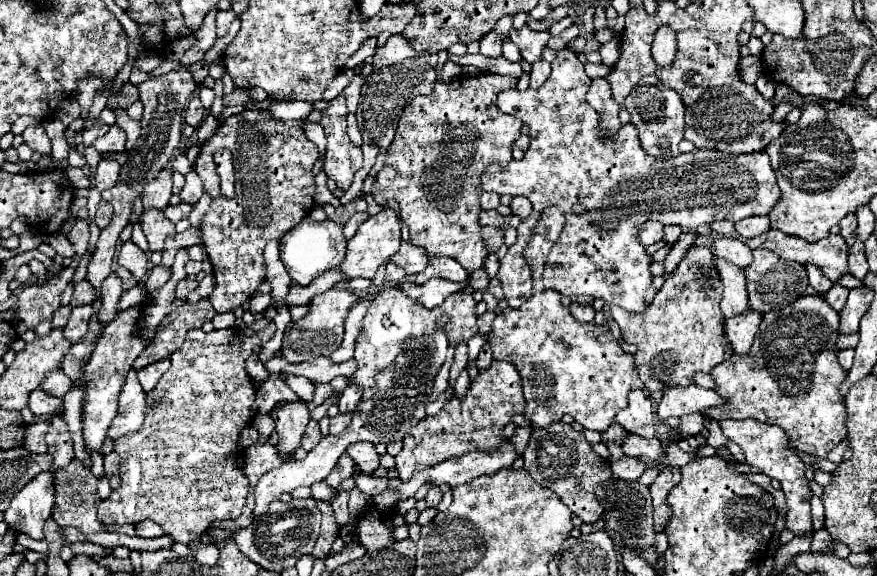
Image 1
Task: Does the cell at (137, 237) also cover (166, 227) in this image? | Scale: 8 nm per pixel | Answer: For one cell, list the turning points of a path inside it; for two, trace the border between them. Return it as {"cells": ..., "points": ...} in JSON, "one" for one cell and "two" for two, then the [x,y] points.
{"cells":"two","points":[[141,217],[142,229],[144,235],[146,236],[146,239],[148,240],[148,245],[151,252]]}

